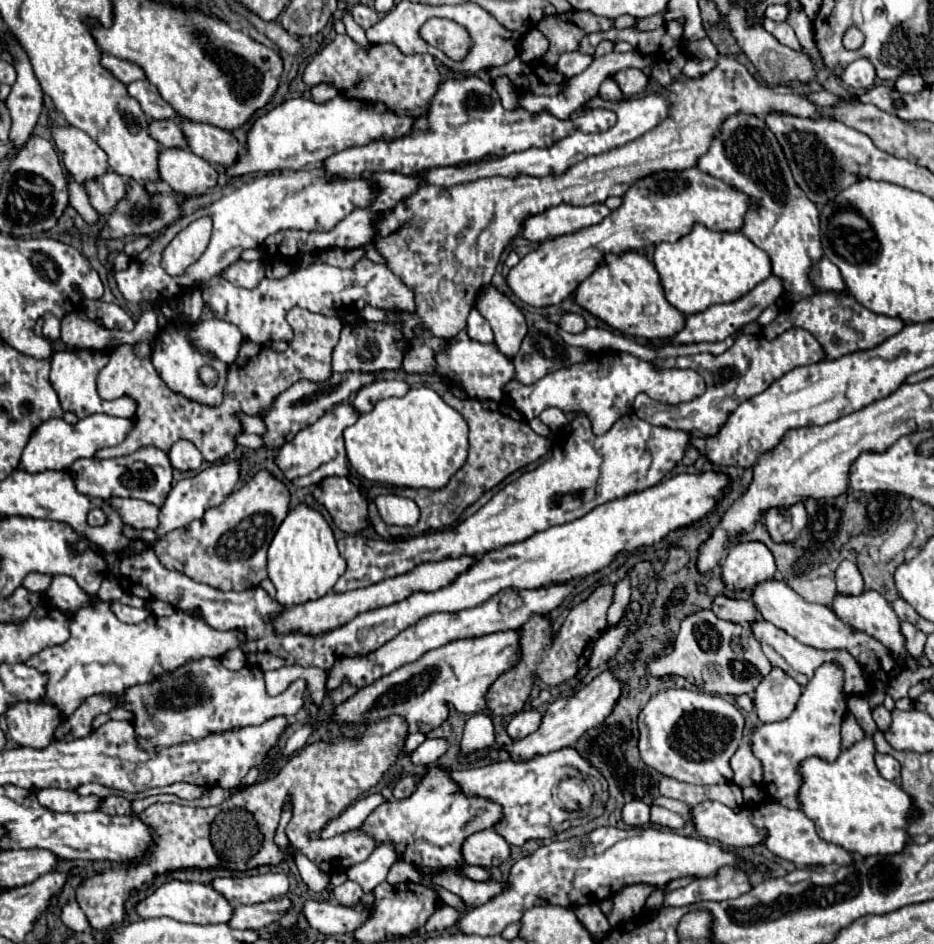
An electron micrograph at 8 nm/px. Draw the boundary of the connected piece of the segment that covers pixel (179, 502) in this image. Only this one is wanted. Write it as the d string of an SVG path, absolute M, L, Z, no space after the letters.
M222 462L222 464L212 464L210 468L198 472L194 478L186 478L172 486L164 506L160 508L160 526L156 530L158 536L166 536L174 528L188 526L194 518L202 518L208 508L220 506L232 492L234 484L238 482L238 462Z

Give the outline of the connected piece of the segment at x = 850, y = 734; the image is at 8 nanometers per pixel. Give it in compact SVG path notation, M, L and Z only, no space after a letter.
M846 714L844 716L844 722L842 722L842 746L844 748L852 748L856 742L860 742L864 738L864 730L862 726L858 724L856 716L854 714Z

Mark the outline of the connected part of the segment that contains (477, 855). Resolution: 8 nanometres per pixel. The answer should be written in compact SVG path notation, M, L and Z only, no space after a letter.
M494 830L472 834L472 838L464 842L466 864L492 868L492 866L500 866L508 858L510 858L510 844Z

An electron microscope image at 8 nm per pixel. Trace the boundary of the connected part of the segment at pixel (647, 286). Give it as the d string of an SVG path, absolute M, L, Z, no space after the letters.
M628 250L620 256L604 254L604 260L598 264L598 268L578 284L574 300L610 328L636 338L664 340L684 326L684 314L680 314L664 298L654 264L644 254L634 250Z

